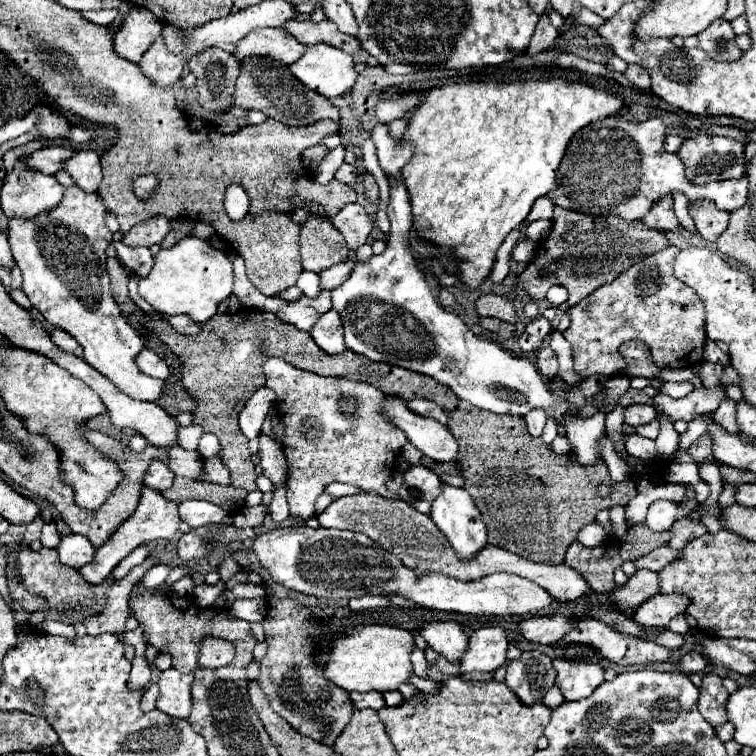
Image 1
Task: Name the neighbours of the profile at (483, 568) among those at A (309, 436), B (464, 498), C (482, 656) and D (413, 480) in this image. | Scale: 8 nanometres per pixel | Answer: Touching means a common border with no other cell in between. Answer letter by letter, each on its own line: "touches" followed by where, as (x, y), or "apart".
A: touches (379, 495)
B: touches (450, 543)
C: apart
D: touches (413, 507)

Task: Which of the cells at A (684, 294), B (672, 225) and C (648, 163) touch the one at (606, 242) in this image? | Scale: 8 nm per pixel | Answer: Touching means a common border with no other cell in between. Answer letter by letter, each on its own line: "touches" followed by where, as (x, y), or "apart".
A: touches (620, 275)
B: touches (653, 228)
C: touches (598, 215)

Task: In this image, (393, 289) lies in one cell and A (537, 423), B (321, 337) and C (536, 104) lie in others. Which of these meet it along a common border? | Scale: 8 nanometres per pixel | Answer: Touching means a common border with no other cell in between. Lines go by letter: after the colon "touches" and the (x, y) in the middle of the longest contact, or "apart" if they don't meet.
A: touches (536, 408)
B: touches (342, 325)
C: touches (405, 184)

